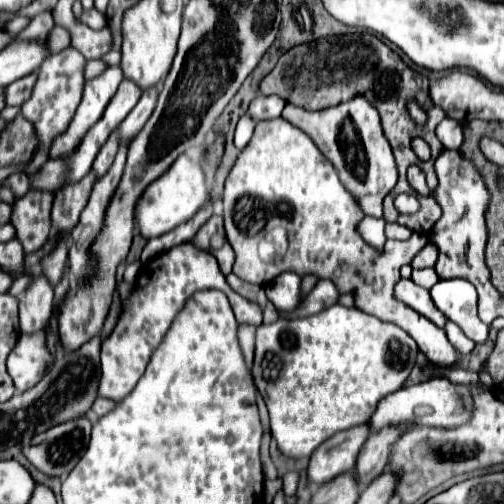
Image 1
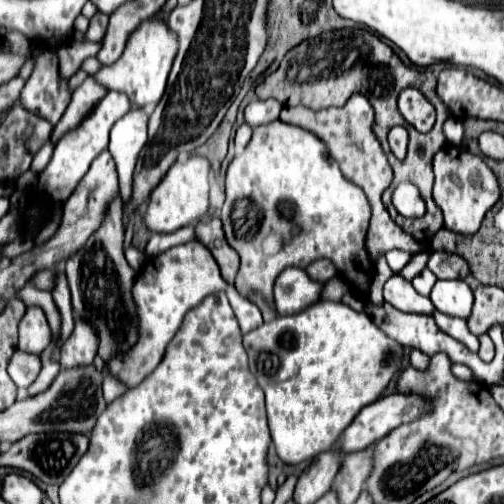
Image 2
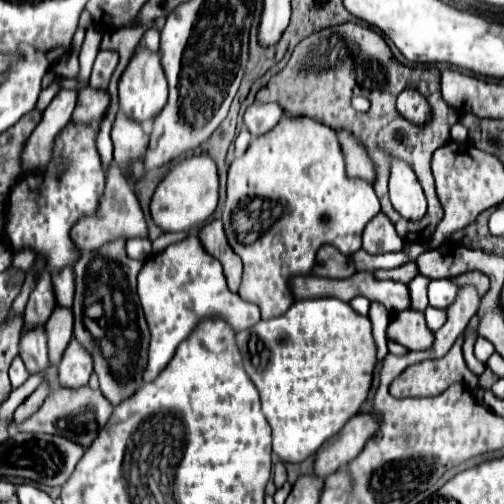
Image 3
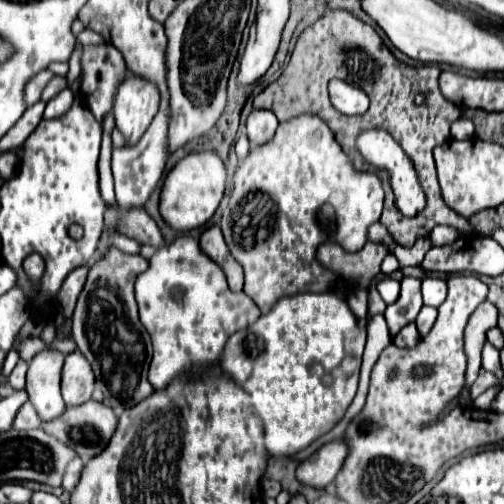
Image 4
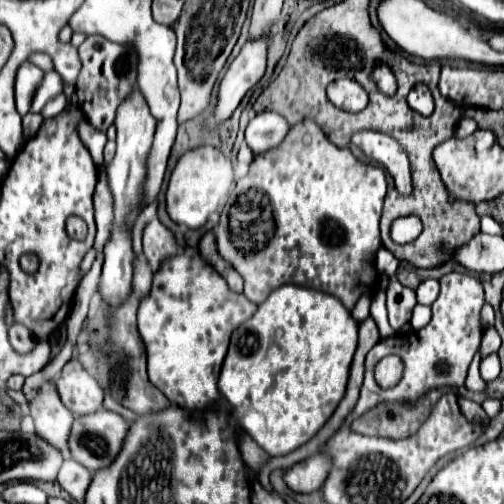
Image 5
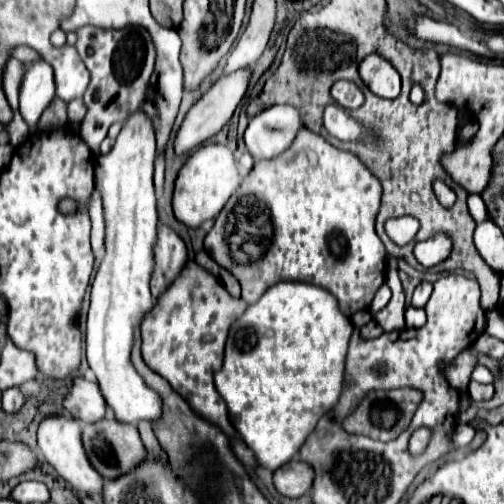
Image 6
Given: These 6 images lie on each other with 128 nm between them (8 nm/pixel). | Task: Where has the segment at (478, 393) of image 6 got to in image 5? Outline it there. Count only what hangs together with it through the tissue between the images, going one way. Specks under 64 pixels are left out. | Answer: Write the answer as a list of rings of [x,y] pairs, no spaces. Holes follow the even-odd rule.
[[[480,350],[476,352],[476,356],[468,368],[468,378],[466,378],[468,390],[484,390],[484,386],[486,386],[486,382],[482,380],[482,376],[478,372],[478,364],[480,364]]]

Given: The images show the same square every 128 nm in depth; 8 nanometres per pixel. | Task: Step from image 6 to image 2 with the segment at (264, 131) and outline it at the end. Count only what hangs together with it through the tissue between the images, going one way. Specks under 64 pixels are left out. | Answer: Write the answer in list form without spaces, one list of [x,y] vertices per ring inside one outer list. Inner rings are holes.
[[[268,98],[264,102],[262,100],[254,100],[254,102],[250,102],[246,106],[244,116],[246,116],[246,122],[252,128],[256,128],[260,124],[268,124],[268,122],[276,120],[278,114],[280,114],[280,110],[282,110],[282,104],[278,100],[274,100],[274,98]]]

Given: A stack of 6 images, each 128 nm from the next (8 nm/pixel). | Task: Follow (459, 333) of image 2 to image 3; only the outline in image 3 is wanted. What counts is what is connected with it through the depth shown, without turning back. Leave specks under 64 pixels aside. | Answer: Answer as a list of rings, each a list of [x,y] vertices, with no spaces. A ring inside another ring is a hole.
[[[428,306],[426,310],[424,310],[424,314],[426,314],[426,324],[428,324],[428,328],[430,330],[440,330],[442,326],[444,326],[444,320],[446,320],[446,310],[440,310],[440,308],[432,308],[432,306]],[[478,338],[474,344],[474,352],[476,352],[476,358],[480,362],[486,362],[490,358],[490,354],[494,352],[494,346],[486,338]]]

